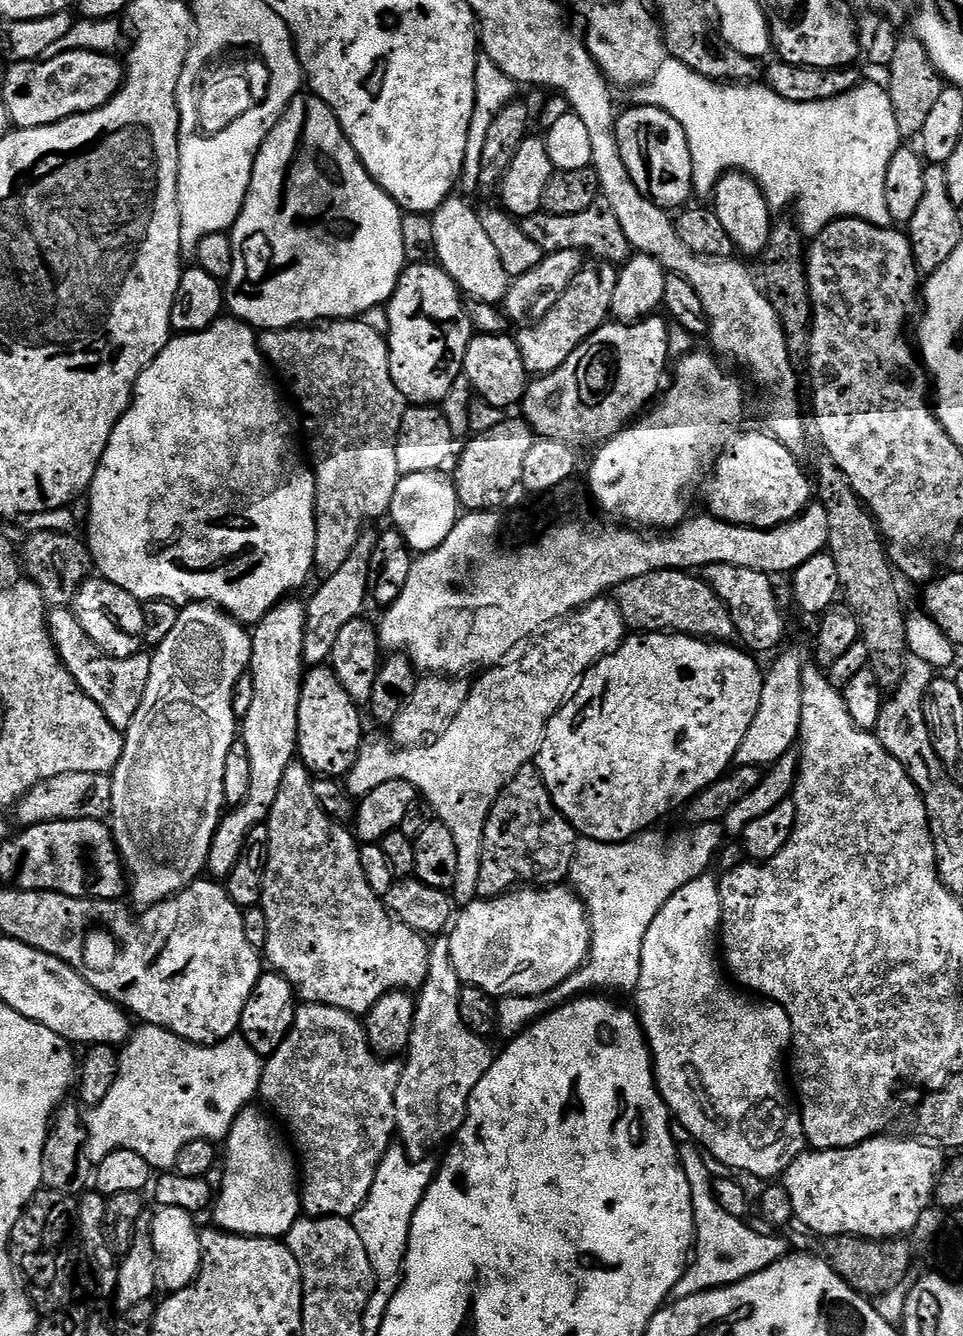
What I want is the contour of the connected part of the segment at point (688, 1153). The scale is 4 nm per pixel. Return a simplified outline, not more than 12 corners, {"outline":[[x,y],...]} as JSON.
{"outline":[[695,1143],[679,1145],[694,1251],[673,1301],[742,1282],[789,1255],[783,1235],[726,1214]]}

